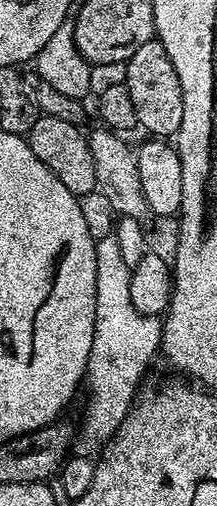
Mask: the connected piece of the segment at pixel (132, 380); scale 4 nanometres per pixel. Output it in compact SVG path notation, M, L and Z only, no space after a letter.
M107 235L107 237L99 237L95 242L95 258L97 259L97 275L95 276L95 326L93 327L93 347L89 351L89 363L87 364L87 376L86 380L91 381L91 394L87 397L87 414L83 417L83 426L77 429L77 436L73 441L73 449L80 457L91 457L98 454L110 441L115 437L115 432L121 427L121 423L125 419L125 415L131 406L135 404L135 398L140 392L141 384L139 380L143 377L143 372L147 369L147 364L154 359L155 353L160 352L163 343L163 323L159 317L146 317L138 313L133 307L133 299L129 299L129 279L131 278L131 267L126 266L123 259L121 259L121 250L118 247L117 239L113 235Z

